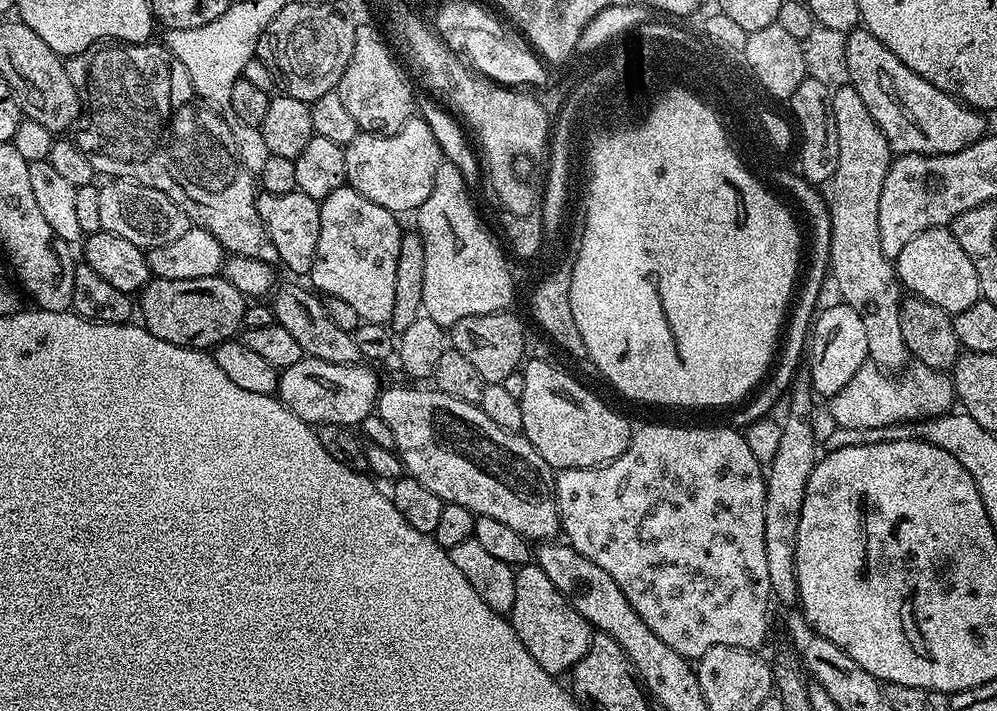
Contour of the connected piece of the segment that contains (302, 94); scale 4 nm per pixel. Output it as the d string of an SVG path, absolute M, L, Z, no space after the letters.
M290 2L278 18L262 30L256 56L270 66L283 95L311 102L339 89L342 74L346 74L346 66L350 66L350 54L354 54L356 25L349 13L347 16L328 4Z

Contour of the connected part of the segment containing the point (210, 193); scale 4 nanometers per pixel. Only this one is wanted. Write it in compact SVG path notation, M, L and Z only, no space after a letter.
M112 42L107 46L97 47L91 53L91 56L92 61L89 62L88 68L83 64L83 59L80 58L69 59L66 64L74 86L82 93L82 115L78 121L80 133L75 133L74 139L76 145L82 150L82 154L86 154L86 158L90 158L90 166L96 169L101 177L137 180L146 186L154 186L154 190L162 190L187 214L189 221L195 227L205 228L207 232L214 234L214 238L218 238L218 242L224 248L225 253L258 259L259 262L271 266L279 265L278 250L274 250L274 242L270 242L270 234L266 234L266 226L256 209L258 184L254 179L254 173L246 170L246 166L242 166L242 162L238 158L238 146L234 142L234 134L230 130L230 126L215 108L200 99L190 82L190 74L186 74L186 66L182 66L182 62L178 62L178 58L174 58L172 51L165 48L163 43L160 42L149 42L147 44Z

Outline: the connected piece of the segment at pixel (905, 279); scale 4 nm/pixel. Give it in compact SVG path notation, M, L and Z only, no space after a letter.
M947 227L931 228L918 234L918 238L910 238L902 254L895 256L894 267L901 285L913 297L920 297L951 314L966 310L966 306L974 306L974 302L981 299L974 262L966 250L958 246L954 234Z

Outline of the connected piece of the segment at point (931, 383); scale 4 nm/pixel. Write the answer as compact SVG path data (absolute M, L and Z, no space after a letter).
M869 362L862 370L858 370L858 374L854 374L854 378L850 378L850 382L846 382L846 386L842 386L836 396L831 397L830 409L841 429L888 428L903 420L924 420L927 416L940 416L951 404L954 404L952 382L943 371L912 362L896 375Z

